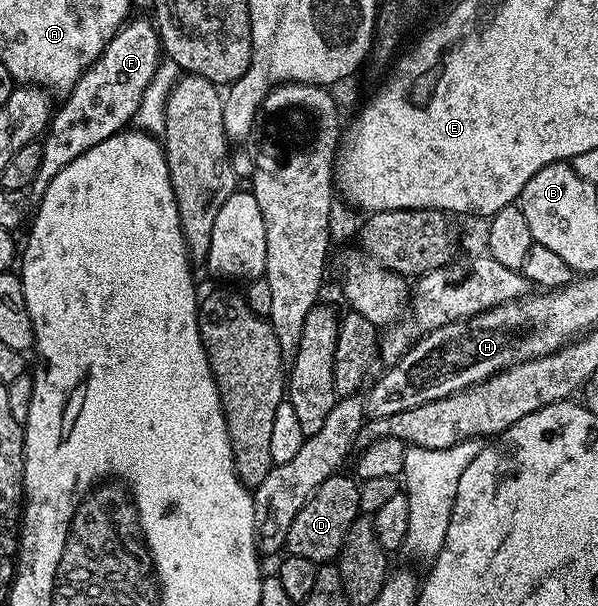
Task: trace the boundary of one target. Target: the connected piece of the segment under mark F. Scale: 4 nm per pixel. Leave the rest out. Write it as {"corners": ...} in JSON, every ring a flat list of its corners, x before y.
{"corners":[[133,16,124,22,119,31,104,48,103,55,82,75,72,92,67,94,64,106,57,108,52,120,42,137,44,154,38,167,38,175,30,186,33,198,39,199,46,187,78,155,90,147,98,147,116,133,127,130,133,124,142,95,154,79,154,71,162,60,160,34,153,22,144,17]]}

